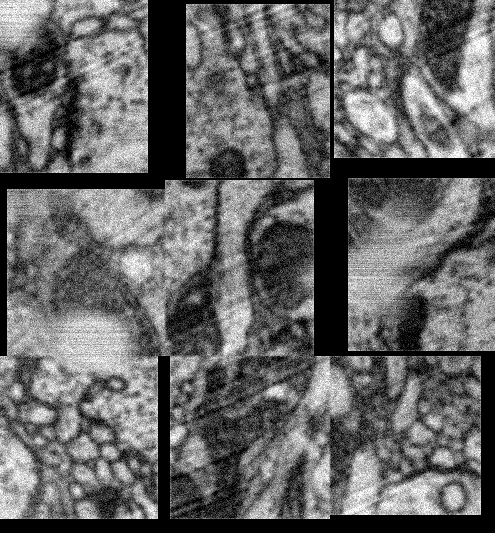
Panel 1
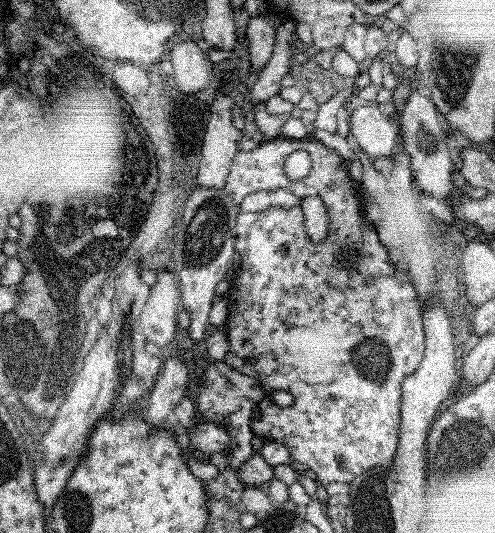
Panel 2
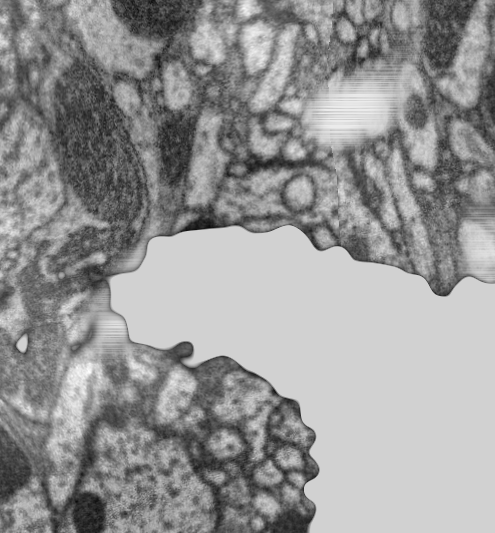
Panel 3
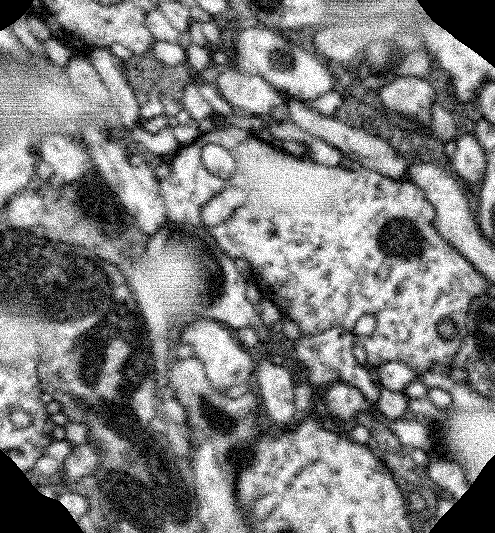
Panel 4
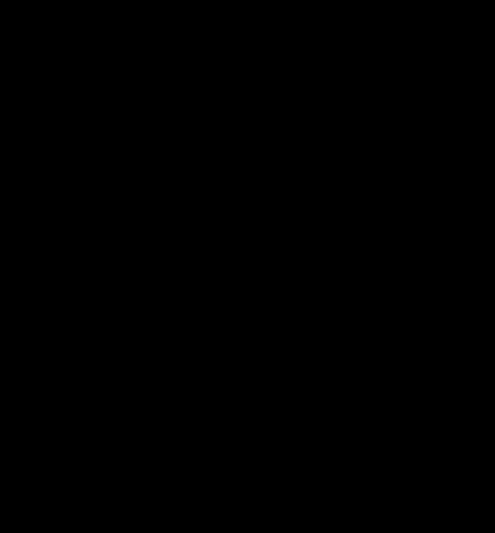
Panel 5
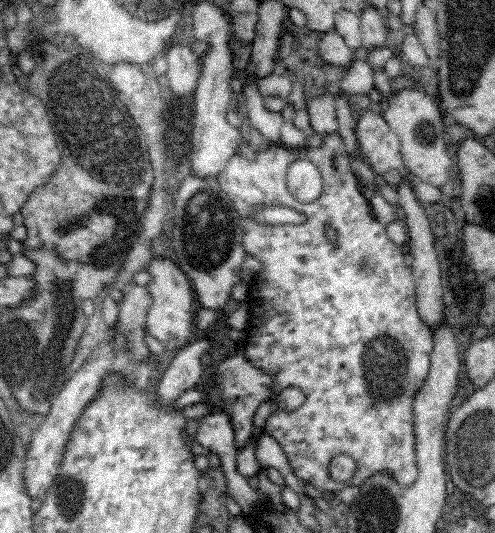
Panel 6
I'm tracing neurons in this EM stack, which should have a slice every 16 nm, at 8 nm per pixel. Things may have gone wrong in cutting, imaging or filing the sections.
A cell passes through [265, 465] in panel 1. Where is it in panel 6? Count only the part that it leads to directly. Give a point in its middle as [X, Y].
[110, 310]

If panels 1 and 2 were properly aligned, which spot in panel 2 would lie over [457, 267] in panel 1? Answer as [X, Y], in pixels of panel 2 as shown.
[108, 451]

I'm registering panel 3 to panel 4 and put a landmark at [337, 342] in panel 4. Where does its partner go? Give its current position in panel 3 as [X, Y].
[267, 394]

